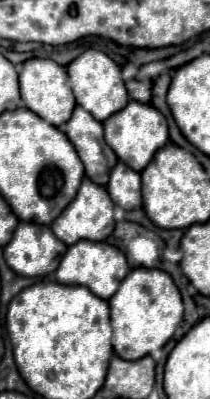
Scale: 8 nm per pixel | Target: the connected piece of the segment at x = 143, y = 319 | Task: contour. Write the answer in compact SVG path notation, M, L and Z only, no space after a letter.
M136 268L120 284L118 292L108 300L112 318L112 346L114 354L122 360L138 360L138 356L148 356L160 350L176 332L182 322L182 298L172 282L170 274L164 270Z

